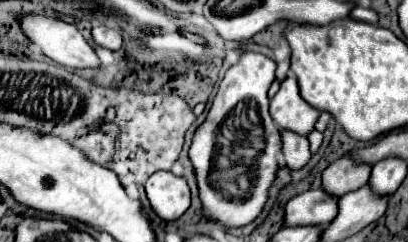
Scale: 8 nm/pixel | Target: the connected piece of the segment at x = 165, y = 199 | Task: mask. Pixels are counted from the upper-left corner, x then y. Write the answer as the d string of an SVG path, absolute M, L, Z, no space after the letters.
M169 171L153 173L145 183L145 193L153 211L165 221L179 219L191 203L187 181Z

